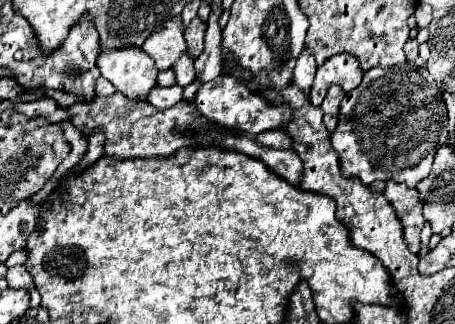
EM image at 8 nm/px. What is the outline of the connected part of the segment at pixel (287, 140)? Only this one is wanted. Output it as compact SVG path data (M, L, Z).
M263 131L259 135L253 135L251 139L271 149L293 149L293 139L285 131Z

